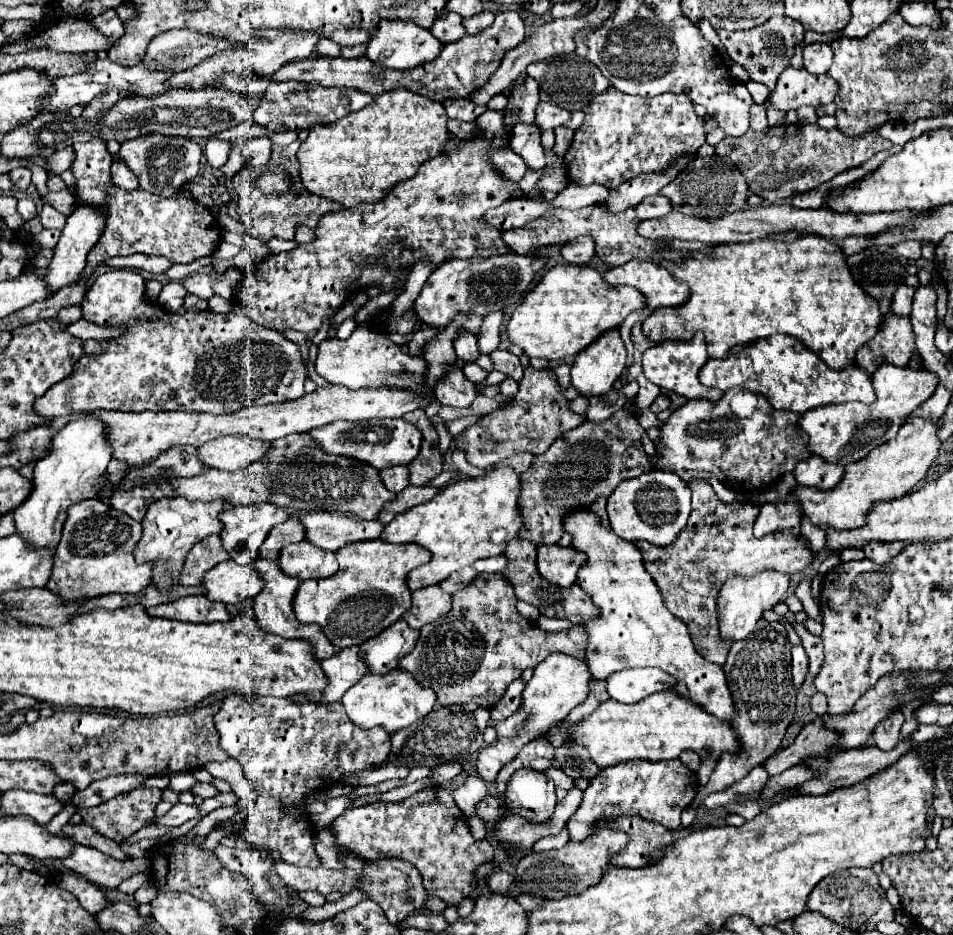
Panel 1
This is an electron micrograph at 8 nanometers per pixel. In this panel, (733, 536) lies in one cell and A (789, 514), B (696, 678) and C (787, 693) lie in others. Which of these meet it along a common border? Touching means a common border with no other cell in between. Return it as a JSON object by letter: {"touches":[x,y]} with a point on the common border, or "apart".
{"A":{"touches":[772,532]},"B":{"touches":[671,612]},"C":{"touches":[727,655]}}

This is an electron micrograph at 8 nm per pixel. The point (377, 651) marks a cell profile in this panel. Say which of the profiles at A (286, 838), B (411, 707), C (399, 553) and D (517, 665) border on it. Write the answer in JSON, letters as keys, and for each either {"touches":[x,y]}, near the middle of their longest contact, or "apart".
{"A":"apart","B":{"touches":[385,673]},"C":{"touches":[368,640]},"D":{"touches":[411,649]}}

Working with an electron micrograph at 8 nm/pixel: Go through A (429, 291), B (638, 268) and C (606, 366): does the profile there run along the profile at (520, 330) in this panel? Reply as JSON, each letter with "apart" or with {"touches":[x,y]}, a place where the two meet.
{"A":{"touches":[523,297]},"B":{"touches":[625,285]},"C":{"touches":[596,340]}}

